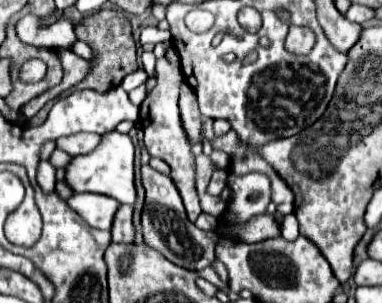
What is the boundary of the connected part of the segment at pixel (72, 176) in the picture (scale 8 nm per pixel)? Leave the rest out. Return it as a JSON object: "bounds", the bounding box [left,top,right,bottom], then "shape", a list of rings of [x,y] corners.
{"bounds":[65,130,135,204],"shape":[[[117,130],[101,136],[97,150],[75,156],[65,166],[65,182],[73,192],[95,192],[103,196],[111,196],[121,204],[135,204],[135,184],[133,184],[133,142],[127,134]]]}

